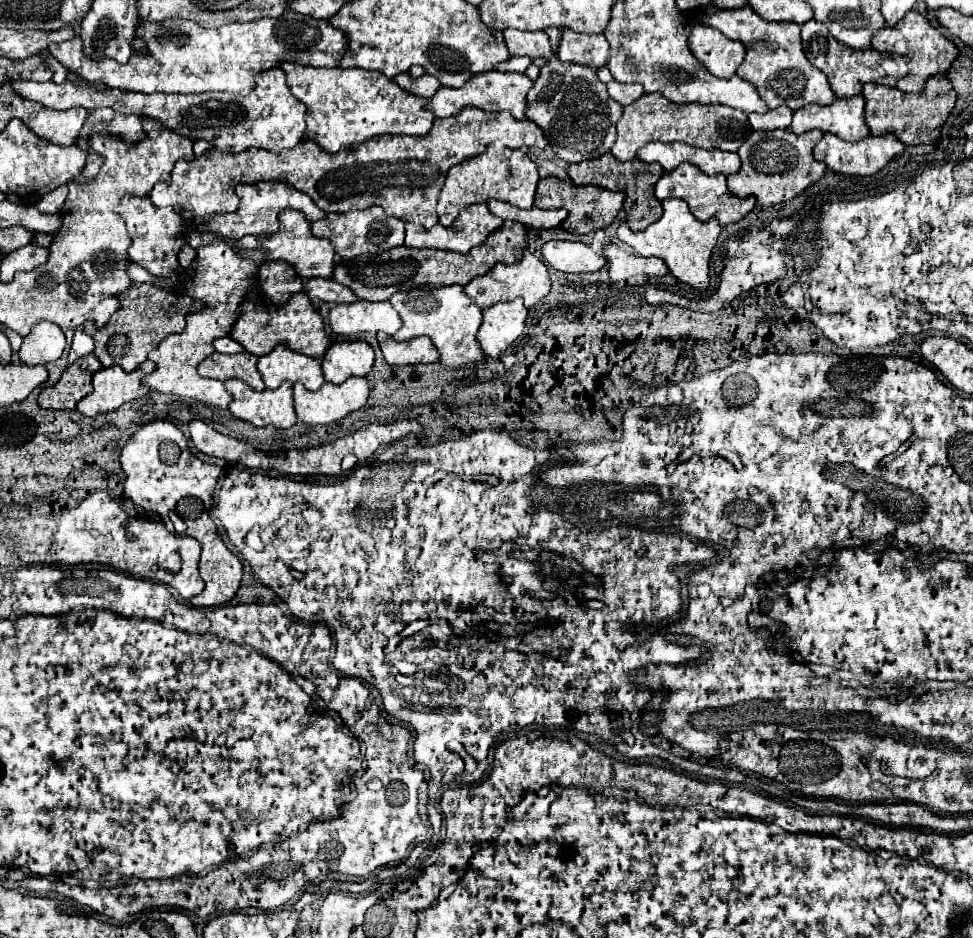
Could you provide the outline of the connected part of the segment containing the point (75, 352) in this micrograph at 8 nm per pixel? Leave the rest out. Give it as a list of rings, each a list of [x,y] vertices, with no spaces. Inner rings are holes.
[[[76,328],[74,330],[74,340],[72,340],[72,348],[68,352],[68,362],[76,362],[78,358],[84,358],[86,354],[94,352],[94,340],[82,330],[82,328]]]

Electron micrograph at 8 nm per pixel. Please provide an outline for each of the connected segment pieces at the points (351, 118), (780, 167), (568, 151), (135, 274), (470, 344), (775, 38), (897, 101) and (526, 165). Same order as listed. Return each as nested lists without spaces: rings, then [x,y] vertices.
[[[282,62],[280,68],[286,72],[290,92],[292,92],[298,100],[302,100],[302,102],[306,104],[306,108],[308,108],[308,110],[306,110],[306,124],[308,124],[308,128],[306,128],[304,138],[316,136],[318,146],[324,148],[326,152],[338,152],[340,146],[350,146],[350,144],[356,144],[356,142],[366,142],[366,140],[376,138],[376,136],[382,136],[382,134],[412,134],[412,136],[422,136],[422,134],[426,134],[426,132],[430,130],[430,126],[432,126],[434,116],[432,116],[430,112],[424,112],[424,106],[426,106],[428,100],[426,100],[426,98],[418,98],[418,96],[414,96],[414,94],[402,90],[392,78],[388,80],[384,74],[378,74],[378,70],[358,70],[358,68],[312,68],[312,66],[294,66],[294,64],[288,64],[288,62]]]
[[[754,130],[738,150],[742,166],[738,174],[728,176],[728,190],[738,198],[756,196],[758,206],[792,200],[810,184],[820,180],[826,170],[826,166],[812,156],[812,148],[820,138],[822,130],[810,130],[806,134],[794,134],[790,130]]]
[[[504,30],[502,34],[506,38],[506,48],[510,50],[510,54],[546,58],[544,66],[540,68],[538,80],[528,92],[526,118],[542,128],[548,146],[568,164],[578,164],[582,160],[592,160],[600,154],[606,154],[616,142],[616,120],[622,116],[624,108],[608,96],[606,84],[598,80],[596,72],[590,70],[590,66],[574,66],[574,62],[562,62],[552,52],[552,46],[544,32]]]
[[[126,258],[126,272],[128,272],[128,276],[130,276],[130,280],[132,282],[146,282],[146,284],[150,284],[150,280],[152,280],[152,276],[144,270],[144,268],[138,268],[132,260],[128,260]]]
[[[444,286],[438,290],[422,288],[422,290],[406,290],[398,292],[390,298],[392,306],[402,318],[402,330],[398,330],[392,338],[394,340],[410,340],[414,336],[428,336],[432,338],[434,346],[440,352],[440,362],[450,368],[470,366],[484,358],[476,342],[476,332],[482,324],[482,310],[470,302],[462,286]]]
[[[706,6],[702,22],[720,30],[732,40],[740,40],[746,46],[744,62],[738,66],[738,76],[756,86],[758,94],[764,98],[768,108],[788,106],[798,110],[806,104],[832,104],[834,92],[828,86],[826,76],[814,68],[800,46],[800,26],[794,22],[768,22],[760,18],[750,6],[722,10],[716,6]]]
[[[944,74],[930,76],[926,80],[924,92],[918,92],[918,94],[908,94],[898,88],[888,88],[888,86],[878,86],[878,84],[866,84],[862,88],[862,96],[866,100],[866,124],[868,124],[870,132],[874,136],[892,132],[908,146],[936,142],[940,136],[940,128],[946,122],[946,118],[952,112],[954,102],[956,102],[956,92]]]
[[[488,146],[482,154],[468,158],[468,162],[456,164],[454,168],[448,170],[444,188],[438,198],[440,224],[450,226],[462,208],[476,202],[486,202],[488,198],[514,204],[518,208],[532,208],[538,178],[540,176],[538,176],[536,164],[522,150],[510,150],[504,146]]]

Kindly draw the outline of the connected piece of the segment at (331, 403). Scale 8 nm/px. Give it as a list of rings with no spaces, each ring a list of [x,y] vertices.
[[[350,376],[342,384],[324,382],[316,392],[294,384],[294,408],[298,418],[310,426],[330,424],[362,408],[368,394],[370,388],[364,376]]]

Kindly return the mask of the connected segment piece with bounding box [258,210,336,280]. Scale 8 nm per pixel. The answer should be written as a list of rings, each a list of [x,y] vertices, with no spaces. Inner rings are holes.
[[[282,210],[282,214],[278,214],[280,220],[280,230],[278,234],[272,236],[260,236],[258,246],[268,250],[268,258],[270,260],[284,260],[290,266],[294,266],[294,270],[298,272],[298,276],[302,280],[308,278],[330,278],[334,264],[336,264],[336,252],[330,240],[318,240],[312,236],[310,232],[310,222],[306,222],[306,218],[302,218],[302,214],[298,214],[296,210]]]

